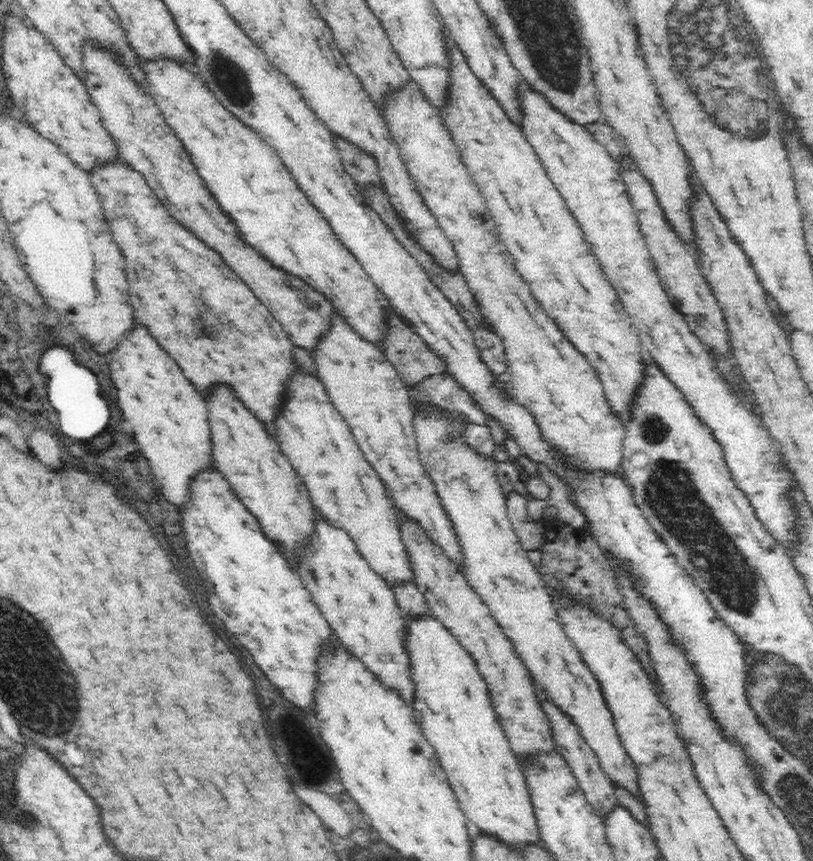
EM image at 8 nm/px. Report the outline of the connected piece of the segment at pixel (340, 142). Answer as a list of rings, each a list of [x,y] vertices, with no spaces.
[[[333,131],[331,134],[338,149],[343,169],[346,174],[350,175],[356,188],[365,196],[369,195],[368,190],[370,189],[382,190],[387,194],[381,177],[381,164],[373,152],[365,150]]]

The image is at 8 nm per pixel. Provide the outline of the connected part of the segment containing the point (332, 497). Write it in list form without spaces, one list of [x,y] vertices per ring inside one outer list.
[[[294,359],[293,366],[295,366],[295,369],[292,370],[292,372],[294,372],[298,378],[292,382],[292,386],[288,386],[288,392],[294,392],[294,398],[292,398],[292,402],[288,404],[286,412],[278,412],[278,416],[276,416],[276,420],[274,420],[274,426],[276,426],[274,434],[276,434],[278,442],[280,442],[282,452],[286,454],[286,458],[290,460],[290,464],[296,468],[296,472],[300,474],[300,478],[304,480],[304,484],[306,484],[306,488],[308,488],[308,492],[310,492],[310,498],[312,498],[312,502],[314,502],[314,508],[318,508],[319,515],[329,520],[332,524],[335,524],[340,528],[345,528],[354,537],[363,558],[369,561],[370,566],[372,566],[374,571],[379,572],[389,584],[396,582],[396,580],[413,578],[410,564],[408,564],[406,556],[406,547],[404,547],[404,543],[400,542],[398,523],[396,523],[396,514],[394,514],[394,508],[392,508],[392,498],[388,498],[388,496],[386,496],[386,488],[384,488],[382,480],[378,478],[378,474],[376,474],[377,470],[372,464],[369,463],[369,460],[365,457],[364,452],[362,452],[362,449],[360,446],[358,446],[358,442],[354,440],[354,434],[350,434],[350,426],[345,421],[345,417],[338,412],[337,408],[332,406],[332,402],[330,402],[330,395],[328,394],[327,388],[324,386],[324,384],[322,384],[322,382],[320,382],[316,376],[312,376],[312,372],[302,369],[302,365],[298,363],[298,360]]]

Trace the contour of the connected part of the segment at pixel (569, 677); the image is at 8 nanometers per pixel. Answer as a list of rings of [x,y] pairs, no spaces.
[[[414,403],[413,428],[416,428],[416,440],[418,440],[418,452],[422,466],[426,468],[428,476],[434,480],[436,494],[444,512],[450,519],[450,526],[454,531],[454,538],[458,541],[460,551],[461,570],[469,580],[470,586],[482,597],[483,603],[491,609],[491,613],[502,627],[506,636],[513,642],[518,657],[524,660],[524,664],[537,684],[546,686],[548,694],[557,705],[568,712],[574,722],[580,726],[582,736],[592,746],[596,753],[602,771],[610,776],[610,780],[618,780],[624,788],[636,792],[636,770],[630,764],[630,758],[626,756],[612,724],[612,716],[606,708],[606,702],[602,698],[602,692],[592,676],[592,672],[582,664],[576,647],[566,639],[558,615],[552,604],[552,597],[546,592],[546,585],[540,576],[538,568],[528,559],[528,551],[522,549],[520,541],[514,532],[512,522],[507,513],[506,494],[502,490],[502,484],[498,479],[498,461],[491,454],[478,452],[467,438],[468,423],[460,420],[450,412],[442,411],[439,407],[430,403]]]

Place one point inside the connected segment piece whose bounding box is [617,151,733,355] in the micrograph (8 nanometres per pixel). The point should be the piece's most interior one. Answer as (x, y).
(676, 266)

